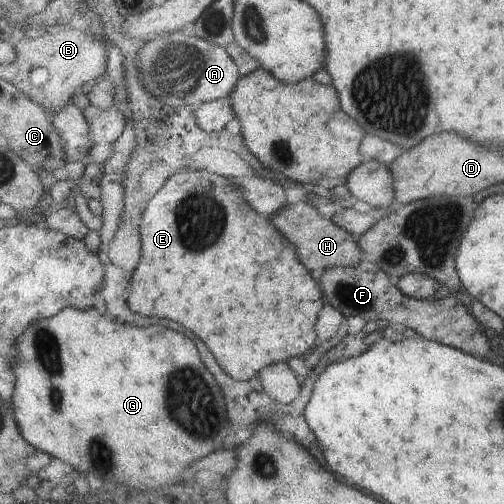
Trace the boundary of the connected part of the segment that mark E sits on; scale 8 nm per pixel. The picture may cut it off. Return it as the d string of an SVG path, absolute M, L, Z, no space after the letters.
M191 166L181 169L173 174L167 184L147 202L144 212L143 222L141 222L142 257L137 270L133 273L130 292L128 293L129 308L140 315L149 318L169 318L185 328L193 330L215 354L219 360L221 368L238 381L248 381L258 379L260 372L271 365L288 362L291 358L304 356L313 348L318 340L316 325L318 324L320 313L327 300L323 294L322 286L313 279L307 266L299 260L299 250L289 242L288 237L281 234L267 215L258 213L245 200L243 192L231 182L230 178L219 176L207 171L193 170Z

